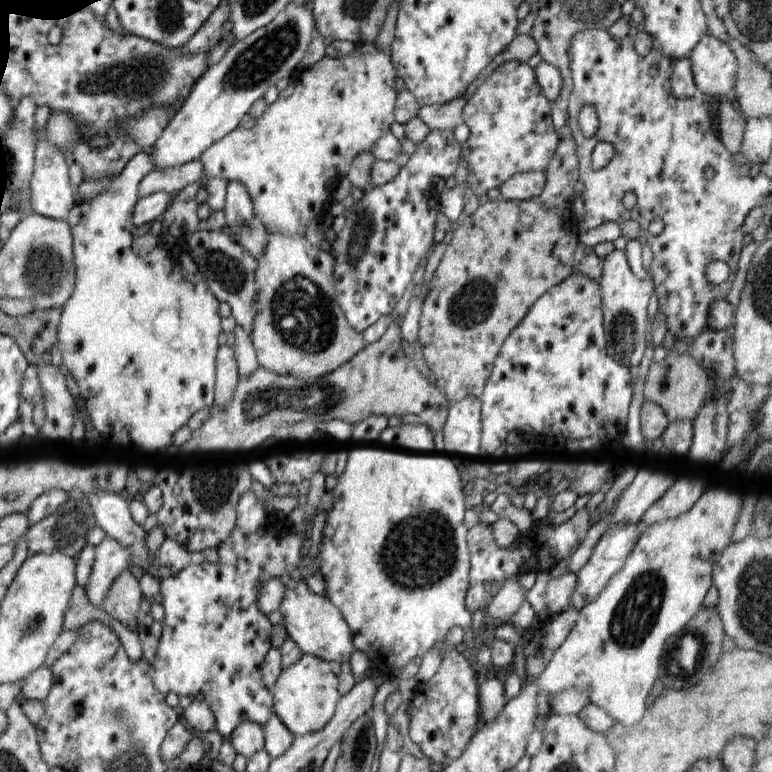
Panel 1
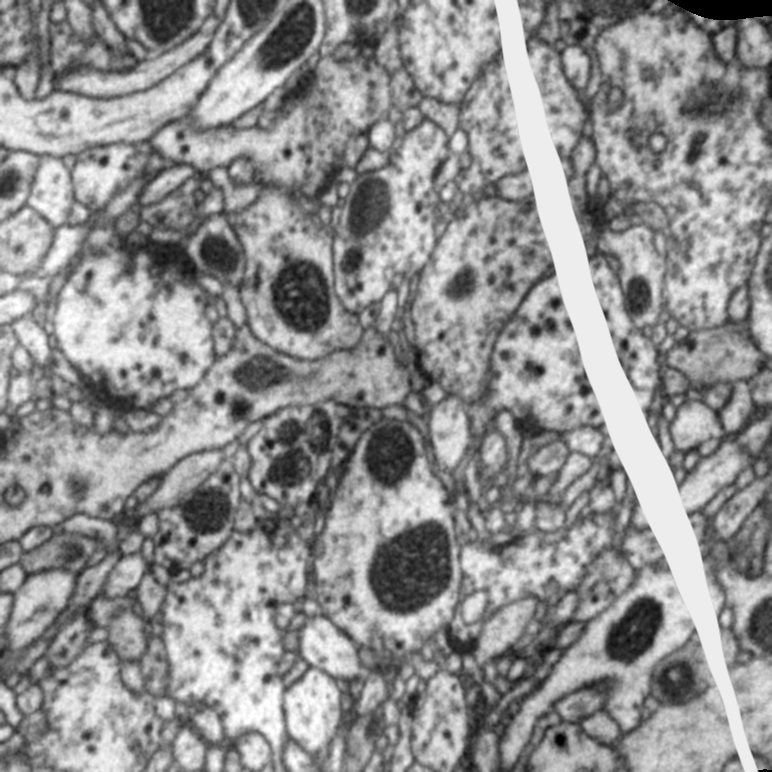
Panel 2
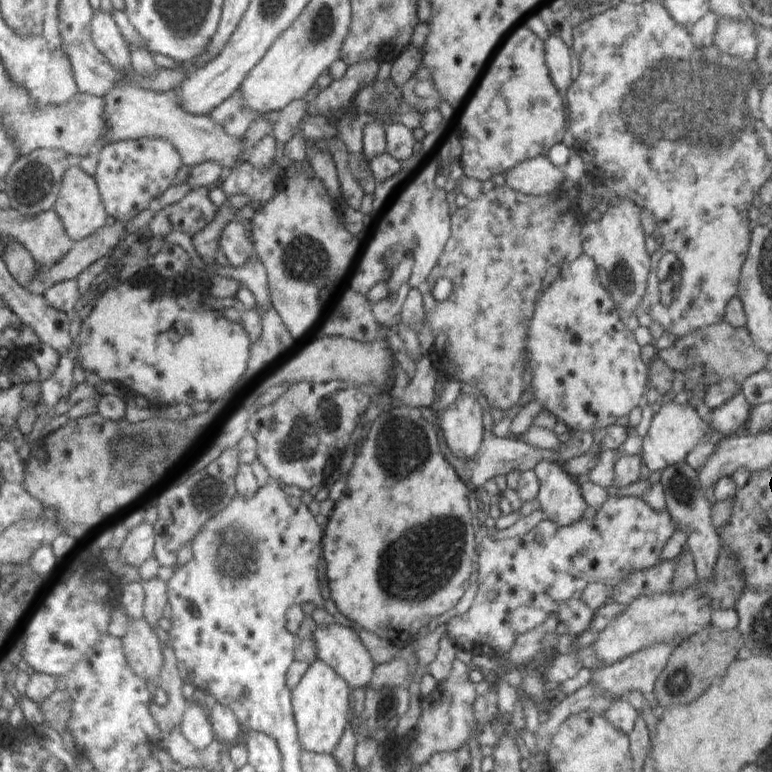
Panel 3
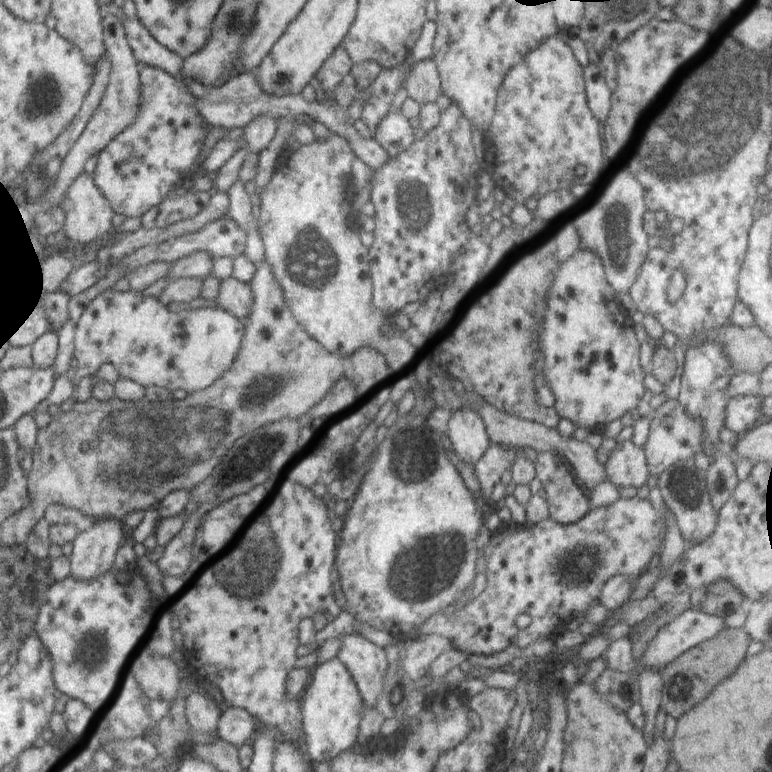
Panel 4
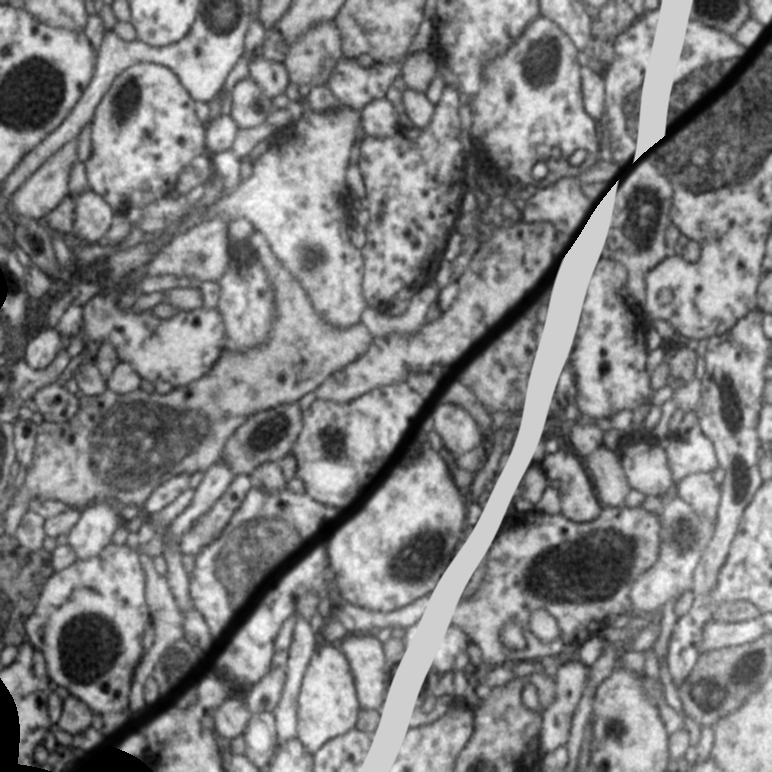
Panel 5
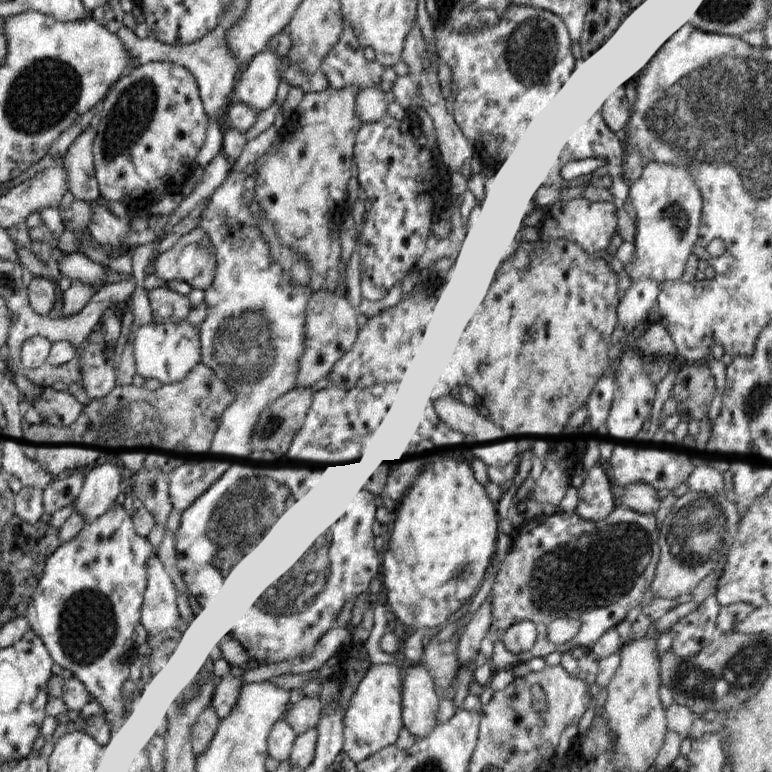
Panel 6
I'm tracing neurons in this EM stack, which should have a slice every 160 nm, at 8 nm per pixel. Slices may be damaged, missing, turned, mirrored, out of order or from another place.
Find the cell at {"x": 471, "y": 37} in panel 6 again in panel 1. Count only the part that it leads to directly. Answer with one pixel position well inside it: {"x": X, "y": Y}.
{"x": 511, "y": 122}

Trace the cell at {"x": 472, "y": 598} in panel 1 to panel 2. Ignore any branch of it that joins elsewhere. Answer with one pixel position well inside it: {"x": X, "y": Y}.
{"x": 525, "y": 567}

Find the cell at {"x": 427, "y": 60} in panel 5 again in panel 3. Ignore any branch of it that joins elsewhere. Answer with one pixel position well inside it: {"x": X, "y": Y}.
{"x": 420, "y": 92}

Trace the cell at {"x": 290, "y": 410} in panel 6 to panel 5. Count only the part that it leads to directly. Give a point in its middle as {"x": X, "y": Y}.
{"x": 267, "y": 437}

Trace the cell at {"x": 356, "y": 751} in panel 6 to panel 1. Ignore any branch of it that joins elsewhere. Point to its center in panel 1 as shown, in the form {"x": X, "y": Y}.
{"x": 305, "y": 696}

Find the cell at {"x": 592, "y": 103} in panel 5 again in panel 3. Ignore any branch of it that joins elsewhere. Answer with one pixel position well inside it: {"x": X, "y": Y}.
{"x": 557, "y": 54}

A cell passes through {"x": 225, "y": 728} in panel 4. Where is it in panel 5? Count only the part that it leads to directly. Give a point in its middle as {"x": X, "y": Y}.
{"x": 230, "y": 720}

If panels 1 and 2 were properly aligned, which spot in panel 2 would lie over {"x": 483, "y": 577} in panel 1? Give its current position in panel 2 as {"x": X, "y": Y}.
{"x": 466, "y": 595}

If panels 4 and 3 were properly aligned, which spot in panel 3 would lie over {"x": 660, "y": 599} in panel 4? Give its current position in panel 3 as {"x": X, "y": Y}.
{"x": 661, "y": 600}

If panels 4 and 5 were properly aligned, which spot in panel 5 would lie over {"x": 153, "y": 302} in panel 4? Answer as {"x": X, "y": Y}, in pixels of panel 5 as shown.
{"x": 147, "y": 301}

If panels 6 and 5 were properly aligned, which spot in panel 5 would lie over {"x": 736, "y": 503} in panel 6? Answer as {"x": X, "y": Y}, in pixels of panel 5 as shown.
{"x": 728, "y": 509}

